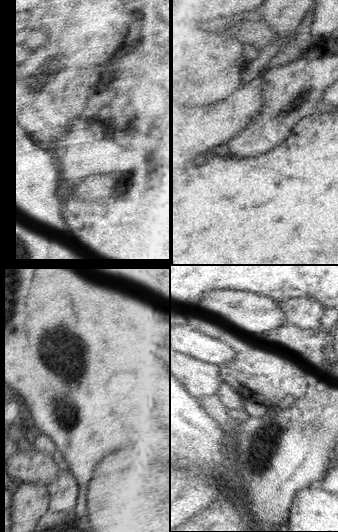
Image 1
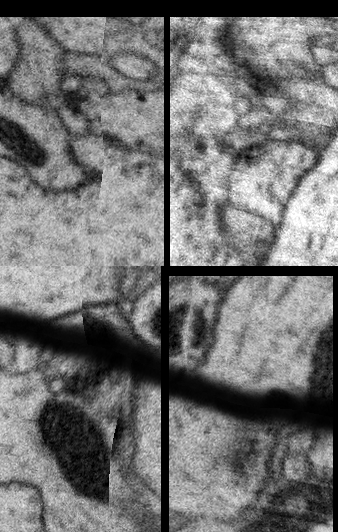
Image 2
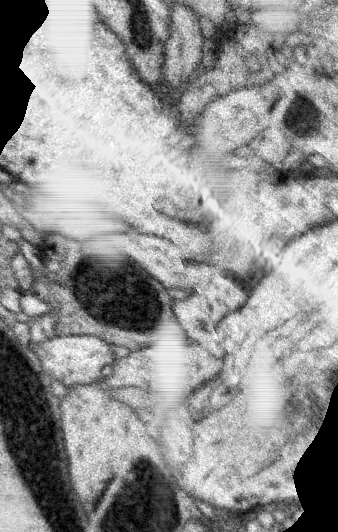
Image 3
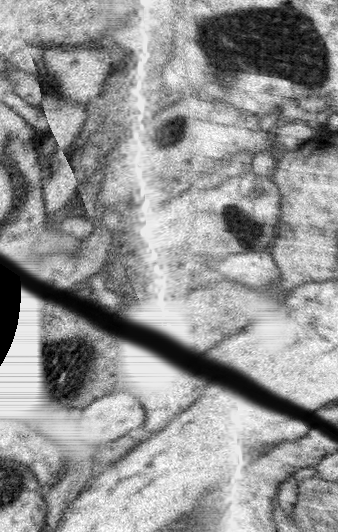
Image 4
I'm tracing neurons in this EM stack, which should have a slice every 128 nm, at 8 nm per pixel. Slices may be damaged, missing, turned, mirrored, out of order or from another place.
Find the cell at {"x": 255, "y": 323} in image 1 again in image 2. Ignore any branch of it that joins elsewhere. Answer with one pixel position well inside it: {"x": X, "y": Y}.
{"x": 95, "y": 282}

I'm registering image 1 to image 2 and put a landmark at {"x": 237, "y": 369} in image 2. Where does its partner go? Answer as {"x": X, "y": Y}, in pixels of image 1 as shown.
{"x": 103, "y": 301}

